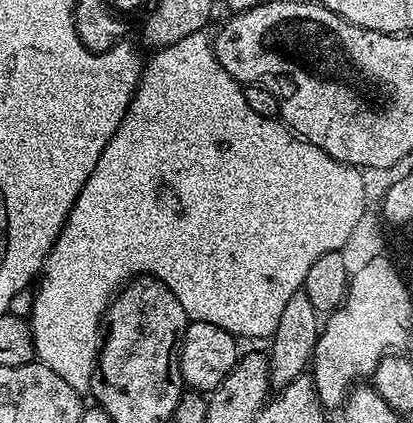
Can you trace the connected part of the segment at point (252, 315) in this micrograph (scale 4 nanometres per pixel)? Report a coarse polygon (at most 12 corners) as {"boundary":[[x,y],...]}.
{"boundary":[[207,30],[143,64],[35,284],[84,393],[137,277],[268,341],[361,172]]}

